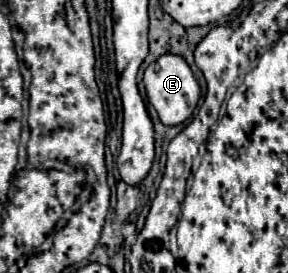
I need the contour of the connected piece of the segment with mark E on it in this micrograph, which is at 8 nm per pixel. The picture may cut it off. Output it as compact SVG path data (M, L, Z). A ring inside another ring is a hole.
M165 53L153 65L149 65L145 69L143 83L145 83L149 103L155 107L163 125L179 125L179 123L187 121L193 115L193 111L199 103L199 97L201 97L201 87L195 79L191 67L187 65L187 61L181 55L173 55L173 53Z

